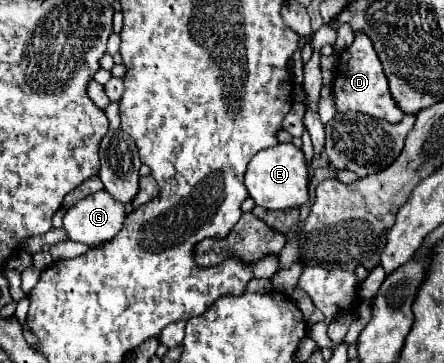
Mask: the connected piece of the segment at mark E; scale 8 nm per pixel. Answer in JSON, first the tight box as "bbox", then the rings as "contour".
{"bbox":[246,143,308,209],"contour":[[[278,143],[276,147],[256,153],[246,169],[246,189],[254,203],[264,209],[290,209],[308,203],[308,165],[302,149],[292,143]]]}

